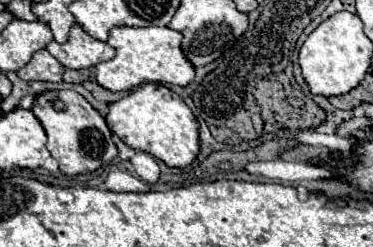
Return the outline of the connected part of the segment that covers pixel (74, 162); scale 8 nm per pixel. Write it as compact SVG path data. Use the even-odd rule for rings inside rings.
M45 91L35 97L31 107L47 133L47 149L65 175L93 173L117 157L117 147L105 119L77 91Z

